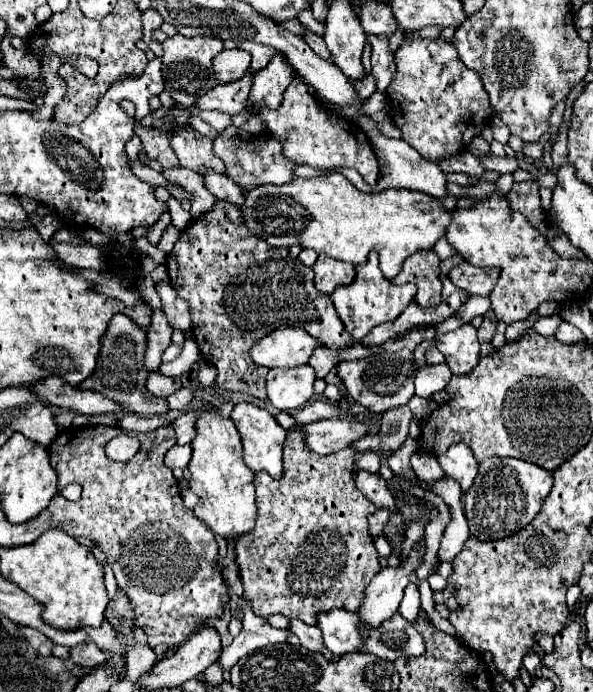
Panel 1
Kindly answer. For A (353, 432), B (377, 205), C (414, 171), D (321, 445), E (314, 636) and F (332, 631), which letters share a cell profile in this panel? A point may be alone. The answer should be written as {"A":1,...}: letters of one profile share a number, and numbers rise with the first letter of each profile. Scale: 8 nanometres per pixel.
{"A":1,"B":2,"C":3,"D":1,"E":4,"F":5}

